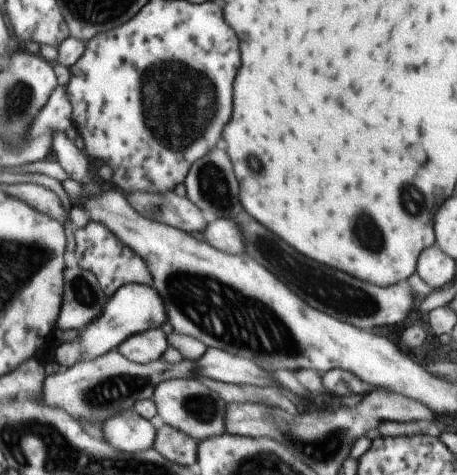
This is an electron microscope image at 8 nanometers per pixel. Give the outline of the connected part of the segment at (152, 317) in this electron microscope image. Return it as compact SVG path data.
M137 283L123 285L108 298L99 316L81 329L74 340L62 342L56 348L56 362L60 364L59 371L67 370L74 363L85 358L98 357L111 349L117 349L123 341L127 341L134 334L156 329L166 320L168 320L167 308L154 286Z

